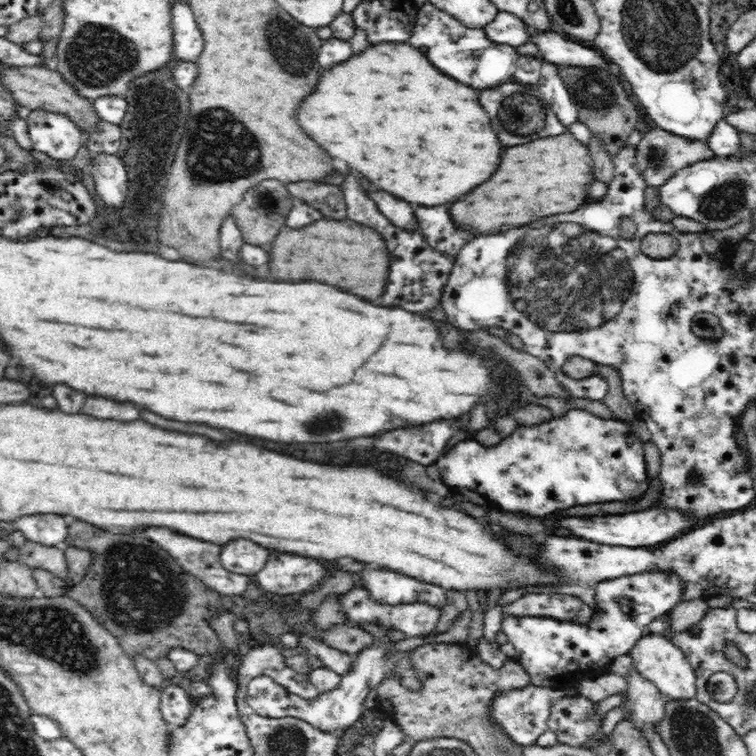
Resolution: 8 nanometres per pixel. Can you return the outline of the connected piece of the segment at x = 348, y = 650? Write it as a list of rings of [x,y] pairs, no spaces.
[[[337,624],[326,629],[323,641],[340,652],[353,655],[373,643],[373,637],[360,627],[352,624]]]

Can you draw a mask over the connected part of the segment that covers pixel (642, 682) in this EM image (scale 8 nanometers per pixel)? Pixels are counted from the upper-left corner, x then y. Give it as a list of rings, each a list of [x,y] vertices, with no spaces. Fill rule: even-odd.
[[[622,654],[613,660],[608,670],[628,678],[621,707],[626,712],[626,719],[636,725],[641,735],[648,739],[659,732],[660,722],[666,716],[664,710],[668,698],[652,681],[636,674],[630,666],[631,662],[629,654]]]

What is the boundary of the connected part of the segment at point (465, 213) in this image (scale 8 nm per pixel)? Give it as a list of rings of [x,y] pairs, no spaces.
[[[570,134],[512,146],[504,152],[496,174],[452,206],[452,216],[458,224],[478,230],[480,234],[496,234],[524,226],[534,218],[574,212],[574,208],[580,208],[588,198],[588,186],[595,181],[593,166],[589,148]]]

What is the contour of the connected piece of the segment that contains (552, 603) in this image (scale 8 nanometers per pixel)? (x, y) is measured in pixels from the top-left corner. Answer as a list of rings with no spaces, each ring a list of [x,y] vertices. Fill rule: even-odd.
[[[530,592],[502,608],[502,617],[552,617],[558,621],[572,621],[577,624],[590,624],[594,612],[572,596],[566,600],[560,594]]]

